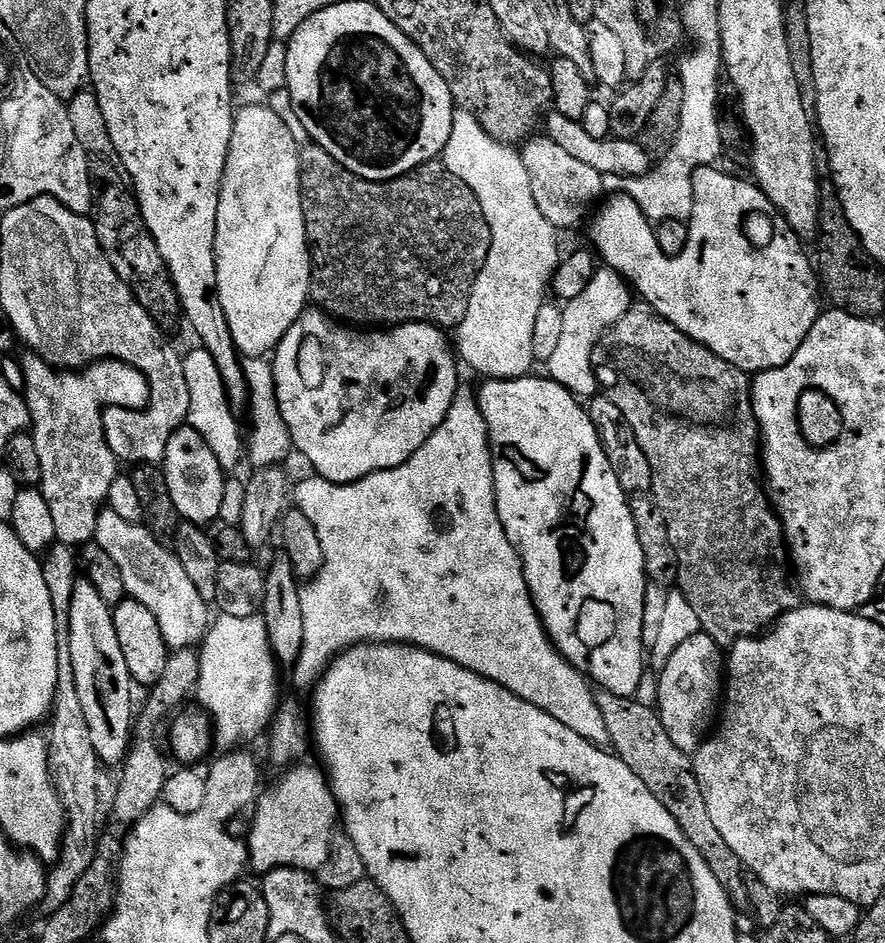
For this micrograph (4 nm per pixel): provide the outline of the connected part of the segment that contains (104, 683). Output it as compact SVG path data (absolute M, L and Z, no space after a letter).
M80 578L76 581L74 598L70 602L68 611L66 631L68 631L66 656L72 662L78 699L82 702L82 710L86 713L86 726L90 726L90 742L101 765L123 765L124 758L130 751L130 741L134 736L134 712L132 716L134 681L130 670L126 670L126 658L122 654L122 646L118 646L118 630L114 630L112 608L106 602L102 602L98 590L94 590L89 580Z

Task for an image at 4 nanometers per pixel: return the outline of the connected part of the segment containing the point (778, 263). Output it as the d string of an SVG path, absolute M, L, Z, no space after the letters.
M709 166L696 171L694 187L694 210L691 220L687 221L688 241L682 254L657 255L656 260L644 260L641 217L634 214L634 205L629 196L612 194L607 197L608 201L605 199L599 205L600 213L598 208L591 217L591 247L595 255L607 267L623 276L633 289L638 290L643 303L669 320L675 328L682 330L682 334L706 346L706 350L718 354L718 358L730 362L730 366L738 366L738 370L749 374L786 366L786 362L798 354L798 346L806 342L806 334L810 334L822 311L822 288L818 283L818 272L800 245L803 244L801 237L796 235L786 218L772 205L770 198L766 198L759 184L752 180L730 178L714 166Z

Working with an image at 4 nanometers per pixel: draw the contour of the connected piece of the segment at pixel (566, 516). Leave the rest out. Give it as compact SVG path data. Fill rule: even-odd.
M529 374L527 376L517 376L515 378L488 378L488 381L481 386L480 392L478 391L478 403L480 406L480 413L488 427L488 444L492 447L492 477L494 478L494 486L496 487L496 513L502 522L502 526L506 530L506 538L510 538L510 542L514 546L516 553L520 555L520 560L524 564L524 577L528 583L528 591L532 593L532 603L536 606L536 613L540 616L540 621L544 623L544 631L547 632L549 640L552 641L556 651L576 667L577 671L583 674L597 689L609 692L615 696L626 696L629 698L635 697L641 691L642 685L640 683L644 680L644 655L646 649L642 640L642 620L643 620L643 603L646 599L646 588L649 584L648 576L644 572L644 551L642 550L642 542L638 542L638 530L636 523L632 517L632 504L630 503L629 493L622 490L620 479L617 478L616 472L610 466L610 462L606 458L606 454L600 445L600 435L594 426L594 422L588 417L587 407L577 397L572 395L570 390L566 390L558 382L554 382L551 378L545 378L543 375L536 376L537 374Z

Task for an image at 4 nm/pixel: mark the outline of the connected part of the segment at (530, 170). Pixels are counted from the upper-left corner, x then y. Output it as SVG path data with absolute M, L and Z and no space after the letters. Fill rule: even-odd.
M544 134L529 139L523 145L522 155L526 174L530 174L530 190L534 190L536 210L542 214L542 218L546 218L546 222L553 224L558 230L582 223L584 215L586 220L604 192L604 177L600 172L594 170L594 166L586 166L586 162L573 158L566 150L562 150L562 146L558 146Z

